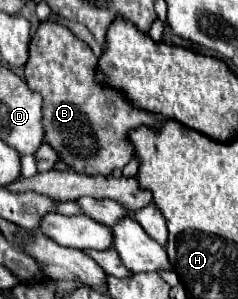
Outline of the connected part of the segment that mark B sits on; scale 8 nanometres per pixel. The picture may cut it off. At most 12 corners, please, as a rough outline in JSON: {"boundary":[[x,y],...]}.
{"boundary":[[64,24],[32,36],[24,78],[44,98],[46,142],[88,176],[134,154],[160,118],[94,78]]}

